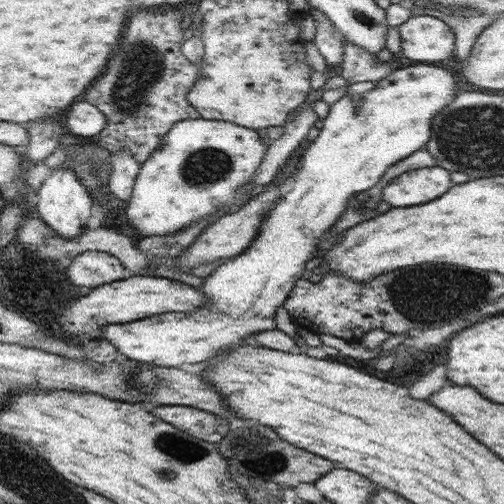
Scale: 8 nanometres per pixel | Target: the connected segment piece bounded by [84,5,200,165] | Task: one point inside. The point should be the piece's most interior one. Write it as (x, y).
(143, 93)

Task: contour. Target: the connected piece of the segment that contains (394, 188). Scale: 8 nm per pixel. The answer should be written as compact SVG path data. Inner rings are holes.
M438 165L422 167L392 178L382 190L382 200L396 208L416 206L442 196L450 186L450 174L444 168Z

